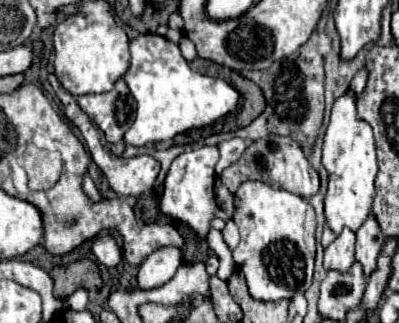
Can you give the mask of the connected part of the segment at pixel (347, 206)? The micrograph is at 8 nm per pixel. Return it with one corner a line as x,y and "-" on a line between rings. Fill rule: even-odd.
352,91
334,101
322,147
322,165
328,171
328,193
324,199
326,225
332,229
334,235
338,235
344,227
358,231
372,209
378,165
372,127
356,117
356,95

